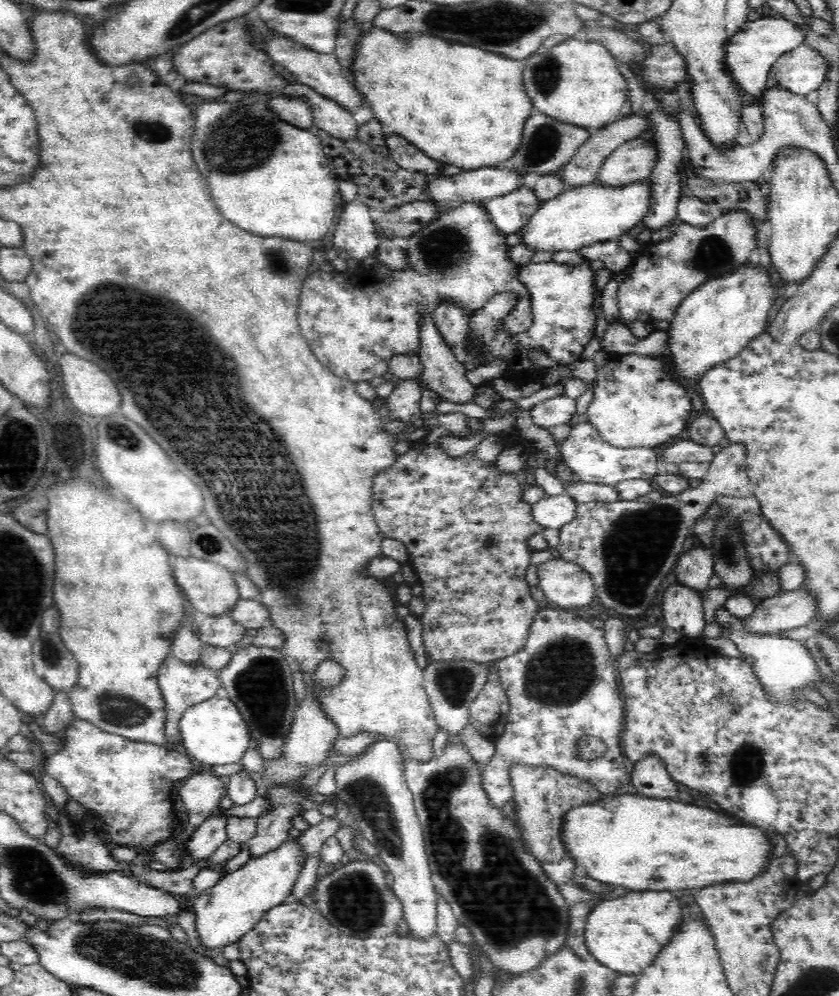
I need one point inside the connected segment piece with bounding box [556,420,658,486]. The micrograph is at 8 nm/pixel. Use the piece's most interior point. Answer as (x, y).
(591, 460)

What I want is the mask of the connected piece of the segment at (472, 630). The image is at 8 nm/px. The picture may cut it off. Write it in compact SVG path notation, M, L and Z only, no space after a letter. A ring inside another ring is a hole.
M428 444L426 450L410 450L406 454L396 458L396 461L386 469L381 469L373 478L372 484L372 512L375 516L376 522L382 531L385 538L394 538L400 540L412 560L412 566L416 572L424 572L424 582L422 584L423 593L421 599L426 602L424 614L421 616L422 623L422 638L425 648L426 657L433 662L458 662L465 660L465 662L472 662L478 664L490 664L506 659L508 656L515 655L516 652L522 651L524 645L527 643L528 634L530 634L532 623L535 622L536 615L540 610L541 604L534 600L530 595L530 587L526 580L526 568L530 564L532 550L528 546L528 538L532 534L538 534L546 530L544 526L538 524L532 516L532 504L522 502L522 490L520 484L525 482L526 472L520 470L516 474L504 474L498 472L498 468L486 466L482 460L478 460L474 456L474 452L470 452L468 456L460 458L460 460L453 460L448 454L442 452L442 448L438 444Z

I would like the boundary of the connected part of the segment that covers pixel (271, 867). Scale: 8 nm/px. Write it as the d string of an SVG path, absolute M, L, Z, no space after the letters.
M291 838L262 856L252 857L238 870L228 873L214 886L203 890L191 904L196 914L196 931L200 935L201 945L221 948L241 940L268 910L290 899L290 892L304 863L302 845Z

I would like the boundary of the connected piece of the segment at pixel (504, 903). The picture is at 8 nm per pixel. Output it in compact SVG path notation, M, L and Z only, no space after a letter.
M454 733L448 738L448 746L444 750L442 756L436 756L427 761L415 761L414 759L404 760L404 776L408 788L413 794L413 803L415 804L416 816L419 817L420 826L423 828L423 839L425 851L428 857L429 867L431 868L431 880L434 888L440 897L444 898L450 904L450 909L453 911L454 917L457 919L460 928L465 928L469 934L471 944L480 945L479 954L484 958L489 958L495 969L495 978L497 978L497 970L507 970L508 974L520 974L529 972L530 969L536 969L542 961L545 960L549 953L555 953L557 950L567 945L568 928L569 928L569 906L568 902L564 901L564 897L560 894L558 884L551 880L551 877L544 872L543 865L540 861L532 856L530 850L524 850L522 846L522 836L520 830L516 826L514 820L504 818L498 807L490 803L490 797L486 789L480 784L482 778L482 768L478 762L472 760L472 756L462 750L462 734Z

